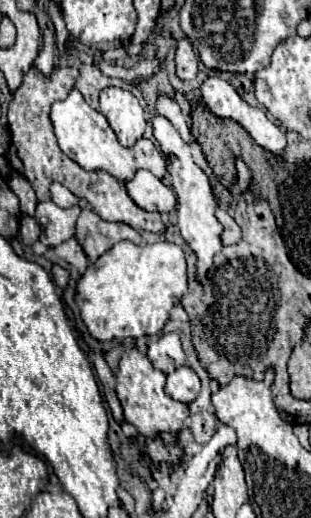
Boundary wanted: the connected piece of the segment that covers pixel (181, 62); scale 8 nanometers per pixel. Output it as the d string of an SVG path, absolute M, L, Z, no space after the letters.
M188 39L178 41L178 51L176 51L176 73L182 81L196 79L198 75L198 55L194 53L192 45Z

